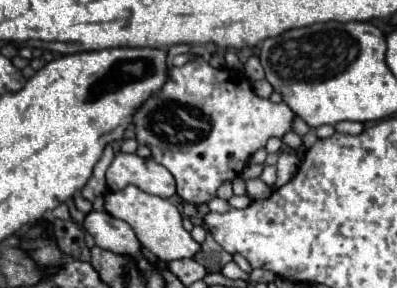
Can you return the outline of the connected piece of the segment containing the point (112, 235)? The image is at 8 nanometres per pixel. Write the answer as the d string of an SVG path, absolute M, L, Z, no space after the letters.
M91 210L83 220L85 230L95 238L99 248L111 250L115 254L129 254L137 260L141 272L151 270L151 264L141 256L141 242L135 238L131 226L119 218L113 218L109 212Z

